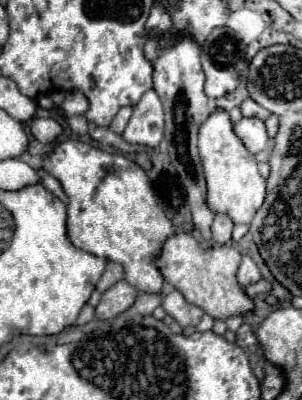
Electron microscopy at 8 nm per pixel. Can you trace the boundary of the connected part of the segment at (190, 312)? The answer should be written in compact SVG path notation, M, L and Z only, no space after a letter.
M173 289L169 291L165 297L163 297L163 309L167 311L167 315L171 315L181 327L187 327L187 325L197 325L203 311L197 307L197 305L191 305L185 301L185 297Z

